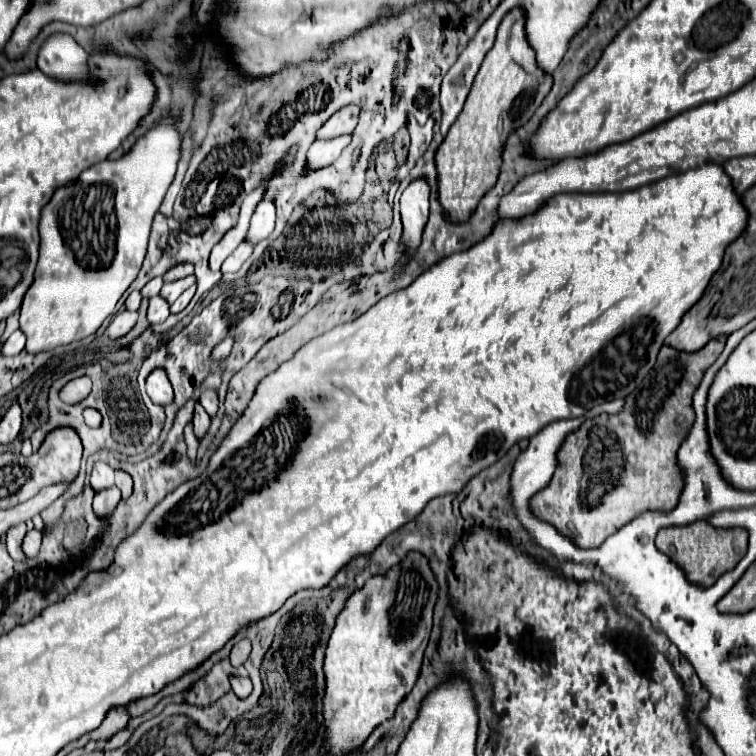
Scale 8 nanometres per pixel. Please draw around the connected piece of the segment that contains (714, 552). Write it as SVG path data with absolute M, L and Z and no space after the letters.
M696 520L688 526L662 528L656 536L656 546L682 566L688 580L712 586L724 572L732 570L742 560L748 548L748 532L744 528L714 528L706 520Z

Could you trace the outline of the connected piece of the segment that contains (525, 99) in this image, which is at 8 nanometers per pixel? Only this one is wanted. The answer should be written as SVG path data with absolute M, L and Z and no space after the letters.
M512 10L500 24L498 28L498 38L492 46L492 50L486 54L486 60L482 62L472 90L466 98L466 104L460 112L460 116L456 118L456 122L452 124L452 128L448 130L444 142L440 144L440 148L436 150L434 162L436 162L436 170L438 170L438 200L444 208L444 218L448 222L460 224L466 222L468 216L474 214L474 208L480 204L480 200L484 198L484 194L496 184L498 180L498 172L502 166L502 152L504 152L504 144L510 138L510 134L514 130L518 130L522 124L526 124L532 114L536 112L536 108L540 106L540 102L544 100L544 96L550 92L552 86L552 76L544 74L534 60L534 52L526 42L524 36L524 14L522 10Z

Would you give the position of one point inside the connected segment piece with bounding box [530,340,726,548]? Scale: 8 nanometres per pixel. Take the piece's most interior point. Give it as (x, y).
(613, 468)

